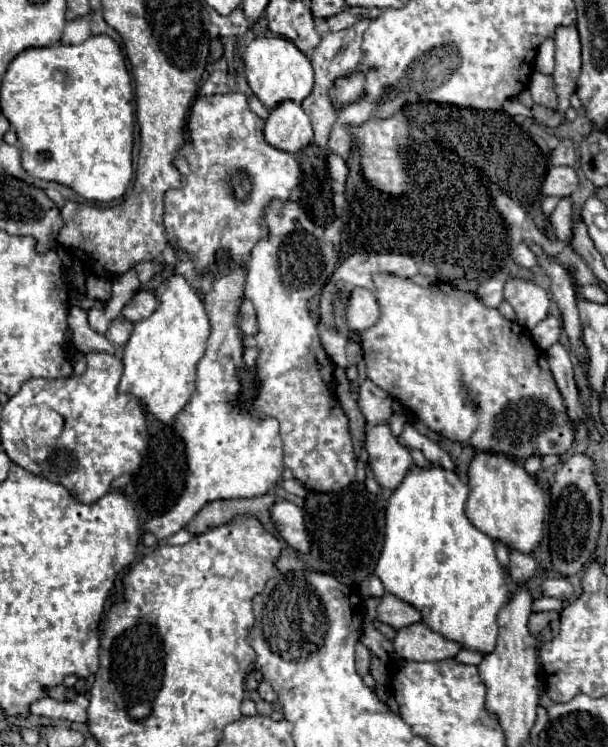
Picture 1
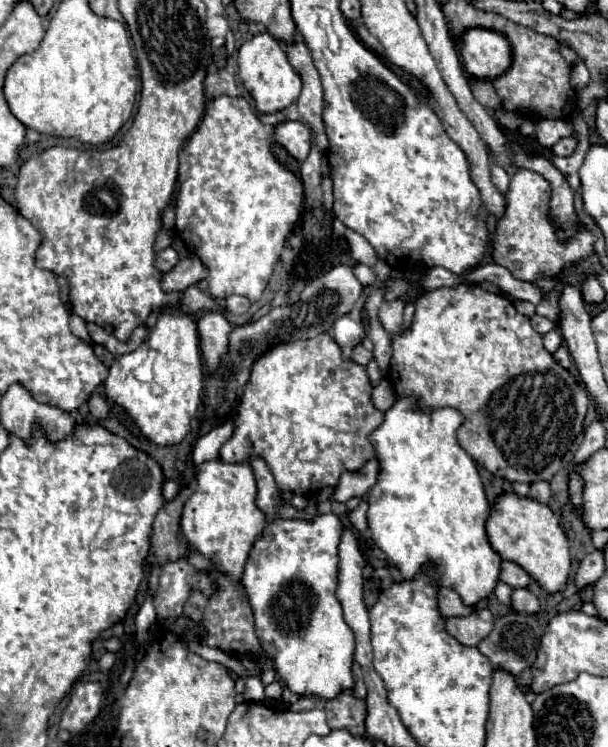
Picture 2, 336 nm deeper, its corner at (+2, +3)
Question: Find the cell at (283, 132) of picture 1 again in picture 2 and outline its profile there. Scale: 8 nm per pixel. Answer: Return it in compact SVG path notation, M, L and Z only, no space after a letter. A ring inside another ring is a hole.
M284 120L274 126L274 140L282 144L298 162L302 162L310 150L310 128L302 122Z

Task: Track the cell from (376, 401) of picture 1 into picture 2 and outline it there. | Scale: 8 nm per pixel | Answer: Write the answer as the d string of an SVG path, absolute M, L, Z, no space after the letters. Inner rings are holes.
M358 344L358 346L352 350L352 360L354 360L356 364L360 364L360 366L366 366L366 364L372 360L372 352L366 350L366 348L362 348L362 344Z

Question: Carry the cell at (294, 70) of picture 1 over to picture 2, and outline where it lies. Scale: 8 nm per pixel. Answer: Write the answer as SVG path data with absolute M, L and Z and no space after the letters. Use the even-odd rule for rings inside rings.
M268 32L256 34L242 44L242 48L238 50L238 74L244 82L244 88L250 92L256 110L262 114L284 110L300 96L302 88L300 74L290 66L282 44Z

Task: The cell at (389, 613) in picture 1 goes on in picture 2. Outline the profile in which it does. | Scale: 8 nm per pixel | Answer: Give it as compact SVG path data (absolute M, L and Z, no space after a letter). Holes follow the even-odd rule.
M440 588L438 590L438 610L440 610L442 618L452 618L452 616L466 616L474 608L464 606L462 600L460 600L460 596L454 590Z

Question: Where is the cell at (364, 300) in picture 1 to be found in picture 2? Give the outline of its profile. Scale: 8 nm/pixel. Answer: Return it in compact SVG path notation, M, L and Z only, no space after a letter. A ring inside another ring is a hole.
M392 300L392 302L382 302L378 310L378 320L384 326L386 332L396 334L404 316L404 302L402 300Z

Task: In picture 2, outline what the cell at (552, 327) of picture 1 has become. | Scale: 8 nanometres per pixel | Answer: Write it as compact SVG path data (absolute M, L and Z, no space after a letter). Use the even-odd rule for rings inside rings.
M534 314L530 320L532 320L532 326L534 326L534 330L536 330L538 334L546 334L546 332L550 332L550 330L556 328L556 324L554 324L552 320L548 320L546 316Z

